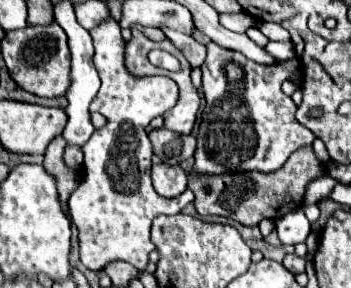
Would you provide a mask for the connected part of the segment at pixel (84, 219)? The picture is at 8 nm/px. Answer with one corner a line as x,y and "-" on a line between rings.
114,18
90,30
94,42
94,66
102,80
96,98
90,102
90,112
100,112
106,124
90,136
84,150
84,176
78,188
68,198
68,216
78,230
80,260
90,270
102,270
110,262
124,260
136,268
148,266
148,256
154,250
150,240
150,224
158,214
178,214
194,200
192,190
168,200
154,192
150,166
154,148
148,140
146,126
152,118
162,116
178,100
178,86
168,76
134,78
124,68
124,40

